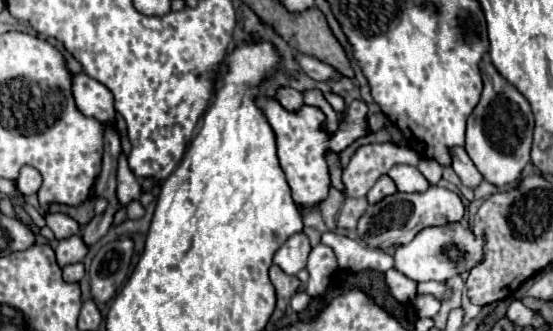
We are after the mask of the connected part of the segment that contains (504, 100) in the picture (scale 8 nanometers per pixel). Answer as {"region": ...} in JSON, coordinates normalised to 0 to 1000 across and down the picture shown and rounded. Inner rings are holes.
{"region":[[[882,175],[868,187],[868,218],[875,236],[875,278],[864,320],[846,356],[843,459],[875,544],[908,568],[937,544],[948,502],[958,489],[966,350],[955,302],[904,230]]]}

